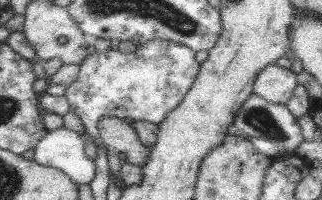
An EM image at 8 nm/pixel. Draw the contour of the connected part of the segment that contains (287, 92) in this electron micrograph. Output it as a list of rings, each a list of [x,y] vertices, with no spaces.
[[[270,64],[258,75],[255,93],[272,103],[288,105],[298,86],[298,74],[292,68]]]

